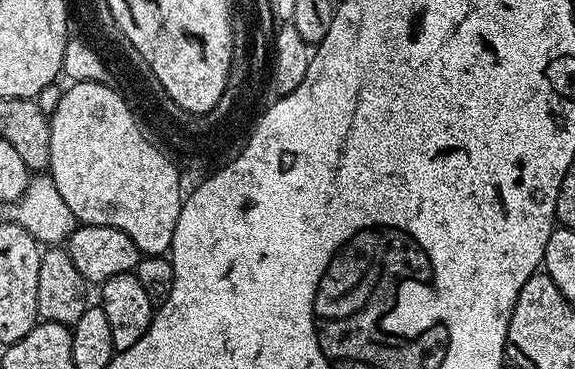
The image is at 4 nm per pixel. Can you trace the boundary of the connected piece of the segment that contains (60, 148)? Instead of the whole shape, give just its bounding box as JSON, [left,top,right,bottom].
[48,82,183,255]

